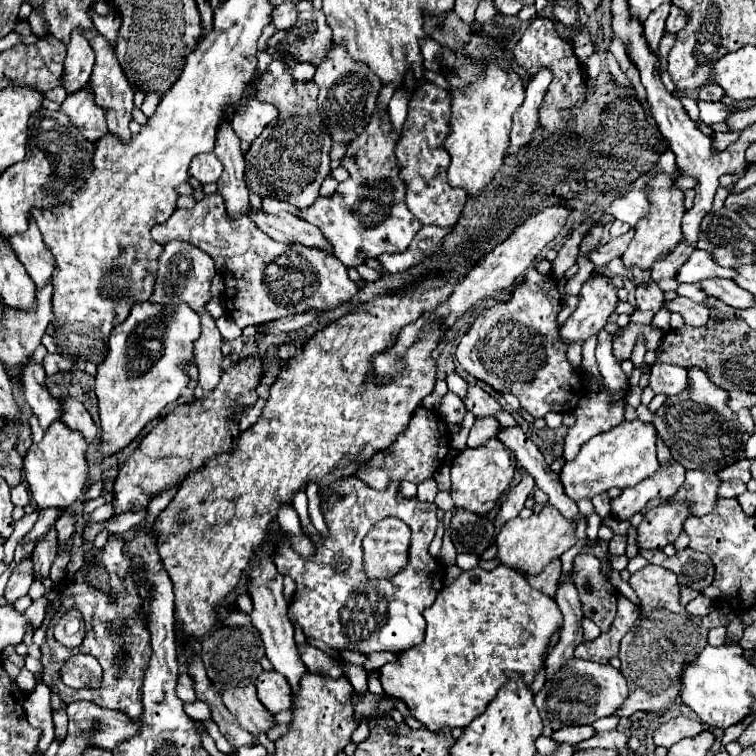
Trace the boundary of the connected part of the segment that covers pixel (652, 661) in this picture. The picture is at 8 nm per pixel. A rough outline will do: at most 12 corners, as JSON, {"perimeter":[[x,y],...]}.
{"perimeter":[[645,566],[629,586],[639,618],[621,648],[629,684],[615,712],[661,712],[681,688],[683,662],[735,614],[691,616],[679,582]]}

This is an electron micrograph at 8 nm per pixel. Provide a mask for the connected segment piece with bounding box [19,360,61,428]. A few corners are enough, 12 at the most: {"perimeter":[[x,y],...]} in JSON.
{"perimeter":[[35,360],[21,368],[19,382],[39,424],[49,428],[59,402],[45,388],[45,370]]}

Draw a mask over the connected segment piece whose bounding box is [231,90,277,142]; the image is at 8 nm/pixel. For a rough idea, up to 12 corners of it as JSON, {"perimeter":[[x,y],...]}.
{"perimeter":[[255,98],[233,118],[241,140],[253,142],[277,116],[277,108]]}

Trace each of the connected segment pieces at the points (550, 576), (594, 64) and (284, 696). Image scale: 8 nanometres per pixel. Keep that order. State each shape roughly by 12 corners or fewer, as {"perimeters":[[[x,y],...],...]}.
{"perimeters":[[[551,560],[537,576],[525,574],[533,588],[555,596],[561,560]],[[594,46],[594,53],[584,64],[590,79],[595,79],[601,69],[601,60]],[[275,670],[255,680],[257,696],[271,714],[289,708],[291,688]]]}

